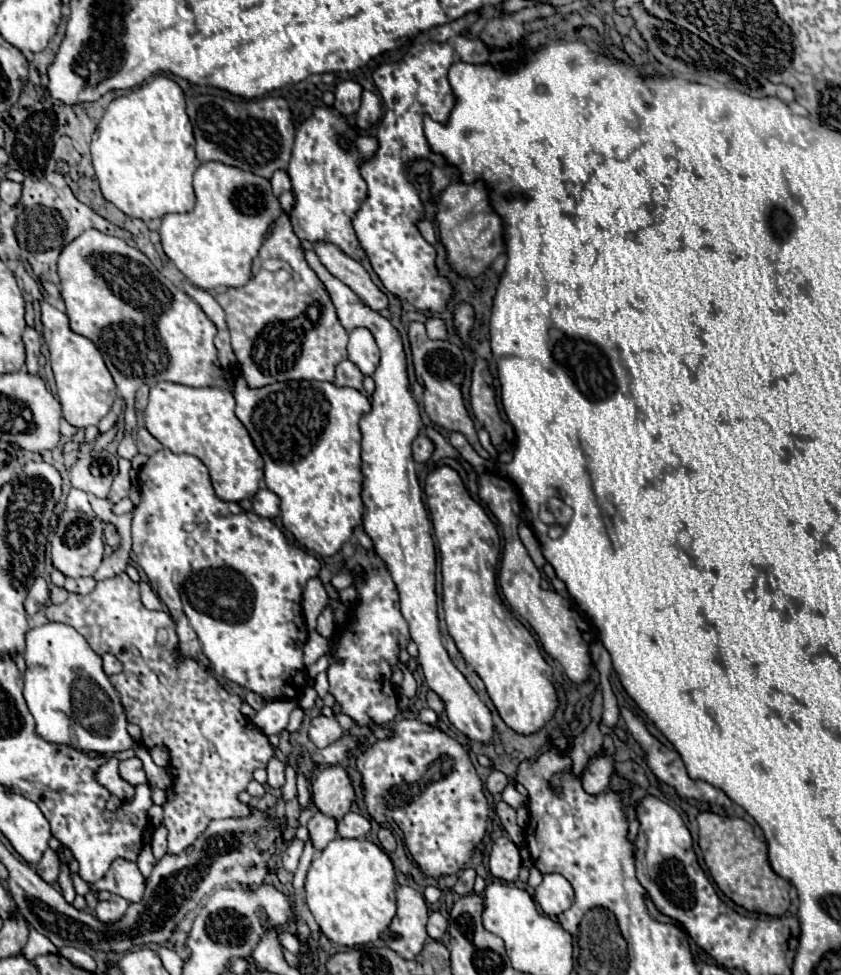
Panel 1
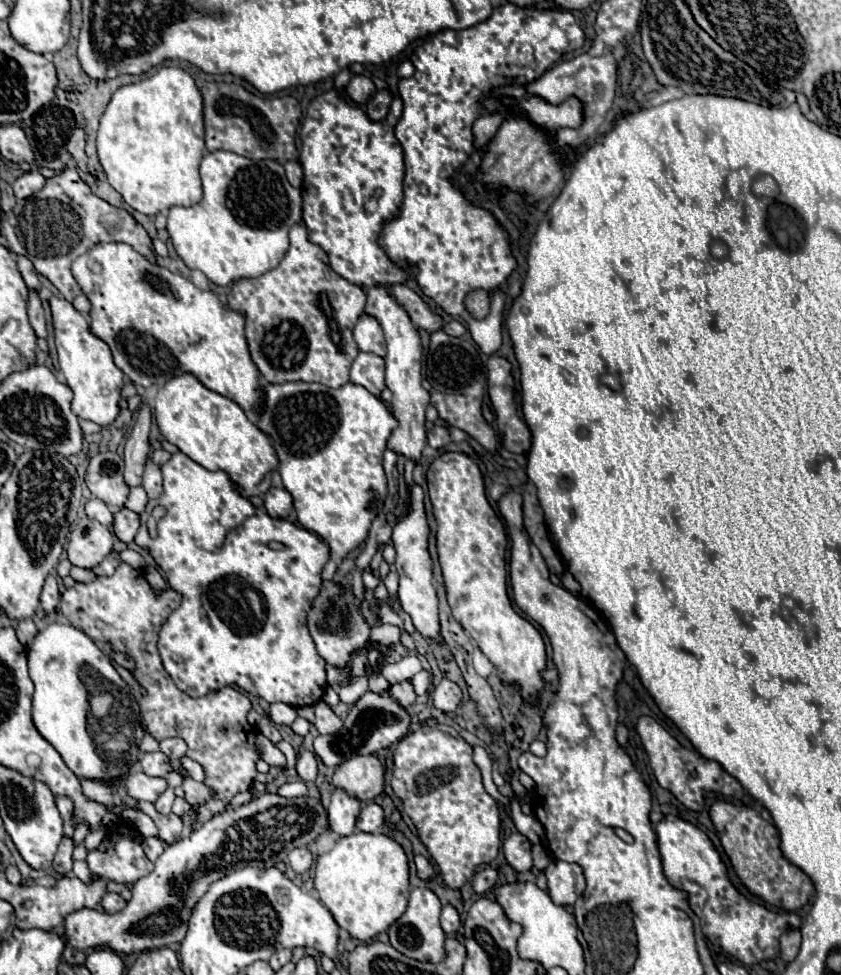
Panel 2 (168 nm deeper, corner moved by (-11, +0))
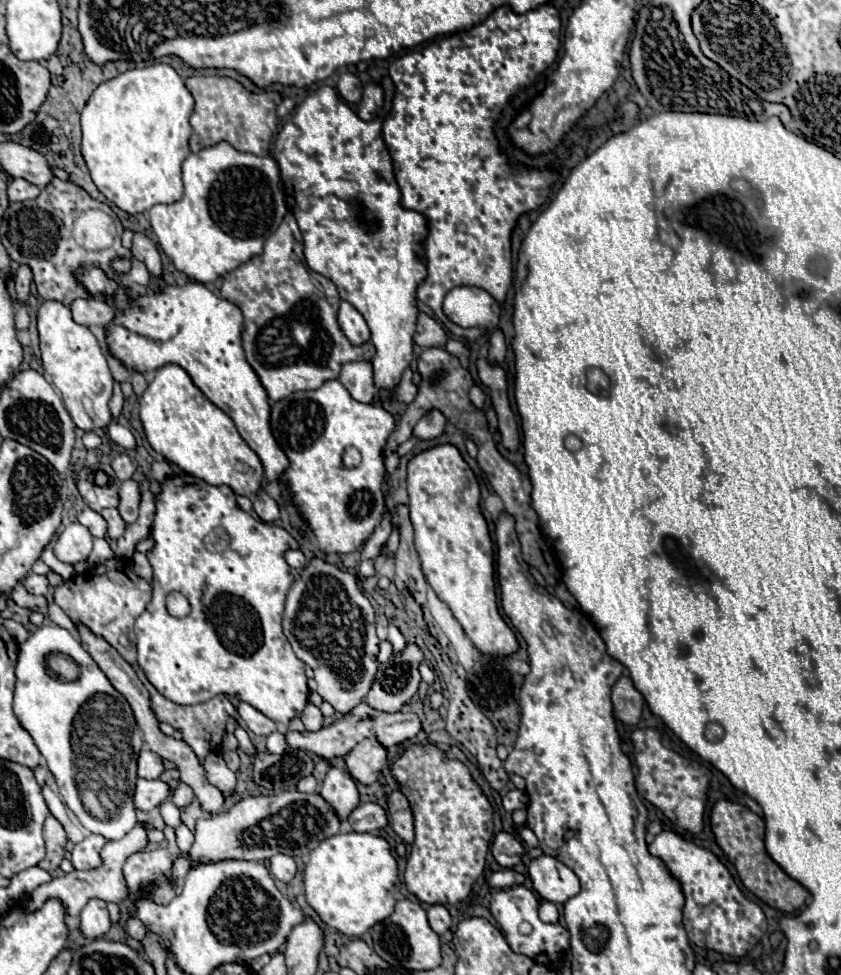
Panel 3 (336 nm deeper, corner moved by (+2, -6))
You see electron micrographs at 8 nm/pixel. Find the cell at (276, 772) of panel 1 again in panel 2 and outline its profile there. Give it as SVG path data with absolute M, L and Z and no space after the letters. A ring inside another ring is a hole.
M257 734L257 750L259 750L259 756L267 762L267 764L271 764L271 766L285 766L285 756L281 754L281 750L273 744L273 742L269 742L263 734Z

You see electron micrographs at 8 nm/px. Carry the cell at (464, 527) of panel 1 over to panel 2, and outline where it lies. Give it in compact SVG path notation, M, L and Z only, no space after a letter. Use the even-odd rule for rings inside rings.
M443 452L437 460L429 464L427 470L427 486L429 486L429 498L433 504L433 516L437 520L437 556L445 580L447 590L447 602L451 606L453 616L459 620L459 624L469 630L471 638L477 642L477 646L483 650L483 654L497 666L501 678L505 682L513 682L521 688L525 700L529 704L537 702L537 692L543 688L541 670L545 668L547 654L545 644L537 628L527 622L523 616L519 616L511 600L507 596L507 570L505 570L505 550L507 550L507 534L497 518L495 510L489 506L485 498L485 484L483 474L479 466L461 452Z

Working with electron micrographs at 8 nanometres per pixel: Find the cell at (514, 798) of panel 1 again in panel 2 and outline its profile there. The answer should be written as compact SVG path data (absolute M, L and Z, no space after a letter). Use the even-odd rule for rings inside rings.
M530 793L519 796L519 801L514 800L511 802L511 818L515 822L515 828L527 836L533 844L539 844L543 842L543 824L535 818L535 816L527 816L523 814L521 809L521 802L530 803L532 801L532 796Z

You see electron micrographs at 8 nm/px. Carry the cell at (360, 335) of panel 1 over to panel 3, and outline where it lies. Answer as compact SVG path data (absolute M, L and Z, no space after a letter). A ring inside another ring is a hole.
M340 302L340 312L338 312L338 324L346 338L352 342L352 346L362 346L370 342L370 330L366 326L366 320L362 314L348 302Z

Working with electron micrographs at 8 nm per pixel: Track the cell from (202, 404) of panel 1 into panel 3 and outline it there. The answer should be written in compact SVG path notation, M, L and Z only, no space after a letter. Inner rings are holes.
M166 364L140 398L140 420L150 446L166 460L178 464L208 484L226 484L240 496L250 496L260 488L264 468L256 452L238 434L234 422L214 406L176 364Z

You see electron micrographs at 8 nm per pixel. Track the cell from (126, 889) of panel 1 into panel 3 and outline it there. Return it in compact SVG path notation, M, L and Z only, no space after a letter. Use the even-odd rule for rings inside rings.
M88 834L80 844L72 848L72 866L76 870L94 870L100 868L100 850L108 840L100 834Z

